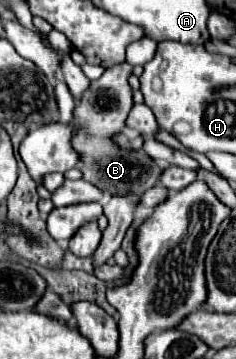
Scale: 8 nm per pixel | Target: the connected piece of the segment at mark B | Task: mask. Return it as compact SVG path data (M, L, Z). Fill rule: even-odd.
M123 62L115 68L107 68L99 80L91 82L91 88L83 94L81 102L75 108L77 132L73 138L73 146L77 152L81 152L83 180L95 184L97 188L101 188L107 194L141 196L145 190L155 186L155 182L159 180L159 176L167 164L153 162L149 156L145 156L141 152L129 154L129 150L119 150L109 140L115 132L125 128L125 118L133 106L131 86L127 82L131 74L133 74L133 66Z

